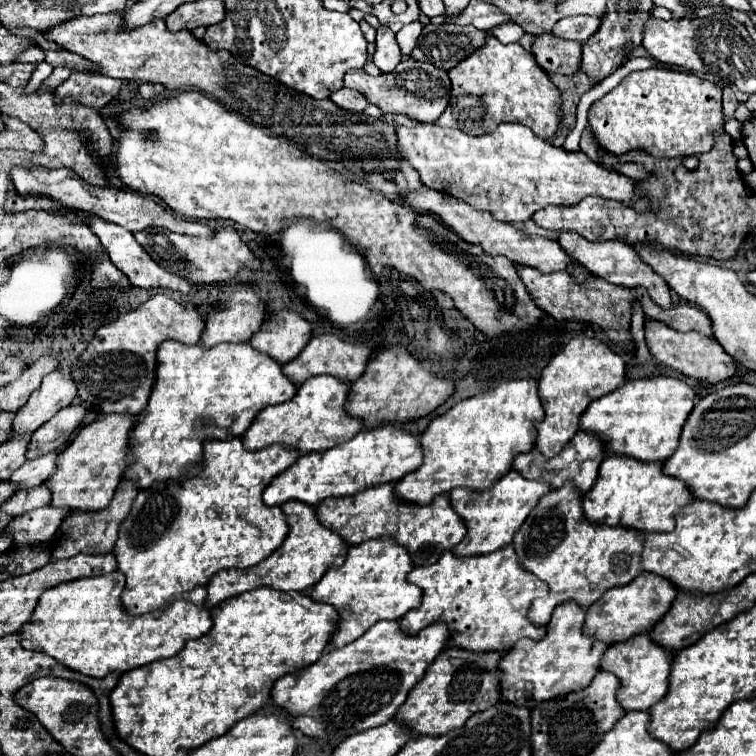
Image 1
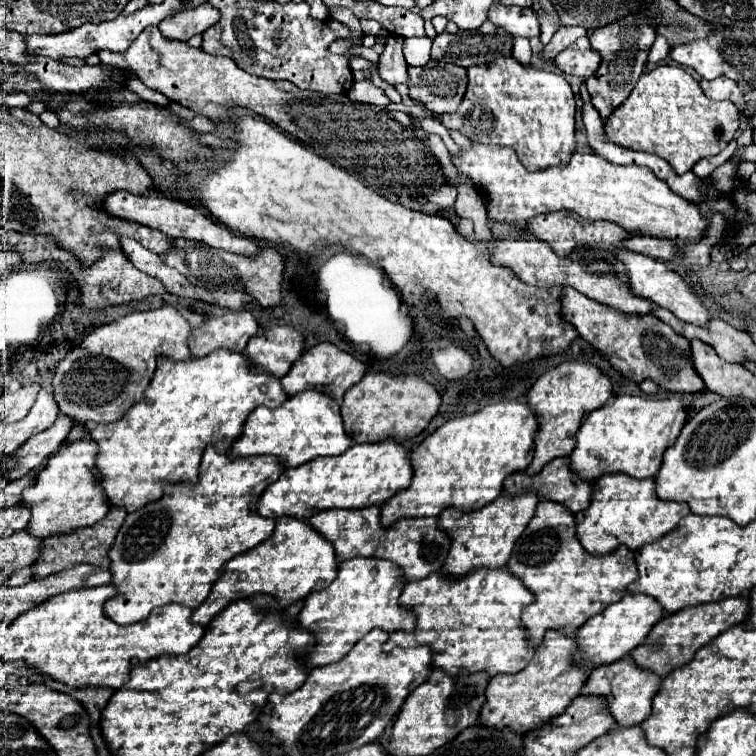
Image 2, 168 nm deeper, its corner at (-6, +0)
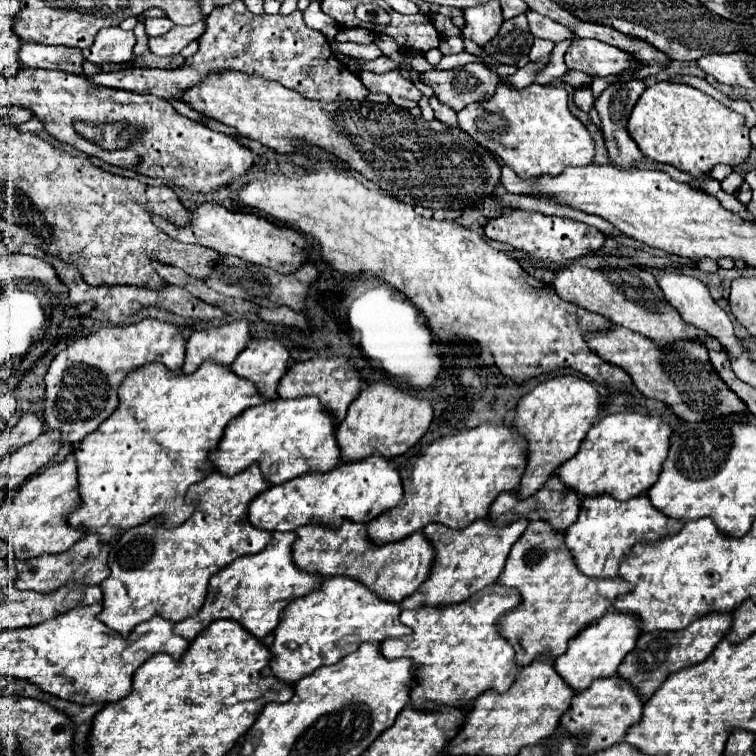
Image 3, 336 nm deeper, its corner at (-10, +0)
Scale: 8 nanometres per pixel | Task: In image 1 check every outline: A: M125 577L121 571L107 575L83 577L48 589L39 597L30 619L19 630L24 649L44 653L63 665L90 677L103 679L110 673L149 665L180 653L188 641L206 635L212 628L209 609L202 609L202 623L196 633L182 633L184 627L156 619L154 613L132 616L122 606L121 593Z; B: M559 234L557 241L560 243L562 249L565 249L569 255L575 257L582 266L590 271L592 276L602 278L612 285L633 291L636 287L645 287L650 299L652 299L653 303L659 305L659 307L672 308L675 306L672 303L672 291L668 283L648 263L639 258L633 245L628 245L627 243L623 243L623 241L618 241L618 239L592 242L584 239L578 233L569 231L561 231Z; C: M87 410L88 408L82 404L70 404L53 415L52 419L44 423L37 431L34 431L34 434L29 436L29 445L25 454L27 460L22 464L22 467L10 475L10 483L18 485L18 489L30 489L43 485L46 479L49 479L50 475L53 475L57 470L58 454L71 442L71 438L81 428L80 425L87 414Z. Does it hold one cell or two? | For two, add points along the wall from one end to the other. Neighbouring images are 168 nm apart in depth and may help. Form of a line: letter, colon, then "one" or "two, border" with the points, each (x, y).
A: one
B: one
C: two, border (59, 451), (52, 450), (27, 460)

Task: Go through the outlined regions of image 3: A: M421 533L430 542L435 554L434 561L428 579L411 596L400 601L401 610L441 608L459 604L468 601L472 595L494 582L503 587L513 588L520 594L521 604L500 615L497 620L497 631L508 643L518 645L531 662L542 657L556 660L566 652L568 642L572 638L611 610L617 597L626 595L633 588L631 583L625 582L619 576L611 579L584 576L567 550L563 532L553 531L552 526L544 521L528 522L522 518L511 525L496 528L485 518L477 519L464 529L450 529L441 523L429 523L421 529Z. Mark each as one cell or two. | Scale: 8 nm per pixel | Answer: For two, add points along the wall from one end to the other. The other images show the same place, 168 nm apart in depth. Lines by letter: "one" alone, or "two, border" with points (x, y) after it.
A: two, border (528, 522), (517, 541), (509, 550), (506, 562), (495, 582)

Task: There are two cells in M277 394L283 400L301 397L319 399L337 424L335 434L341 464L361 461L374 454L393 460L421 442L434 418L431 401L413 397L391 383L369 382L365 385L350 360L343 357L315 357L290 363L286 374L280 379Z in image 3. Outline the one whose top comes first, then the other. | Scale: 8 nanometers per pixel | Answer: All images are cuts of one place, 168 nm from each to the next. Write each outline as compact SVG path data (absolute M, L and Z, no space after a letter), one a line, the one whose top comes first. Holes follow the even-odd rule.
M343 357L330 358L312 358L304 362L293 362L288 365L286 374L280 379L280 383L277 388L277 394L279 399L283 400L296 400L301 397L317 397L322 407L325 408L328 414L334 419L335 424L341 423L348 411L348 407L354 402L362 388L364 388L364 381L361 380L357 369L350 364L350 360Z
M366 383L348 407L346 418L336 426L335 434L340 447L341 464L361 461L374 454L393 460L421 442L433 418L431 401L413 397L393 387L391 383Z

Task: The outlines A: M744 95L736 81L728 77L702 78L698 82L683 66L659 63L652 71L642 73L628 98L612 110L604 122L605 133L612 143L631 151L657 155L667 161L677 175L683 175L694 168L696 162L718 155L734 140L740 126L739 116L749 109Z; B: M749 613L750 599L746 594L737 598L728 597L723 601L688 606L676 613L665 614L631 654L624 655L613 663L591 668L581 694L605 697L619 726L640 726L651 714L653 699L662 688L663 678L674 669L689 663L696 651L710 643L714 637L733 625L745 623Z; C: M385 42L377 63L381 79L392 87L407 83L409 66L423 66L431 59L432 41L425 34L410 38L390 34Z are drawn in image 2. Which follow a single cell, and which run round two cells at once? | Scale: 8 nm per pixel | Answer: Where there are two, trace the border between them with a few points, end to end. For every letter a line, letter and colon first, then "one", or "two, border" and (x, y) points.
A: two, border (699, 82), (702, 90), (708, 96), (714, 99), (728, 99), (741, 112)
B: two, border (631, 654), (639, 666), (649, 668), (662, 678)
C: two, border (405, 38), (402, 41), (402, 54), (408, 66)

